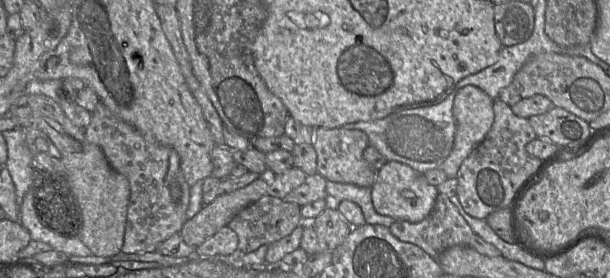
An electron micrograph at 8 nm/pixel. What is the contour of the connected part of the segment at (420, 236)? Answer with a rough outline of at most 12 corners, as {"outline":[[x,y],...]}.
{"outline":[[438,193],[421,222],[389,229],[435,259],[475,234],[449,197]]}

